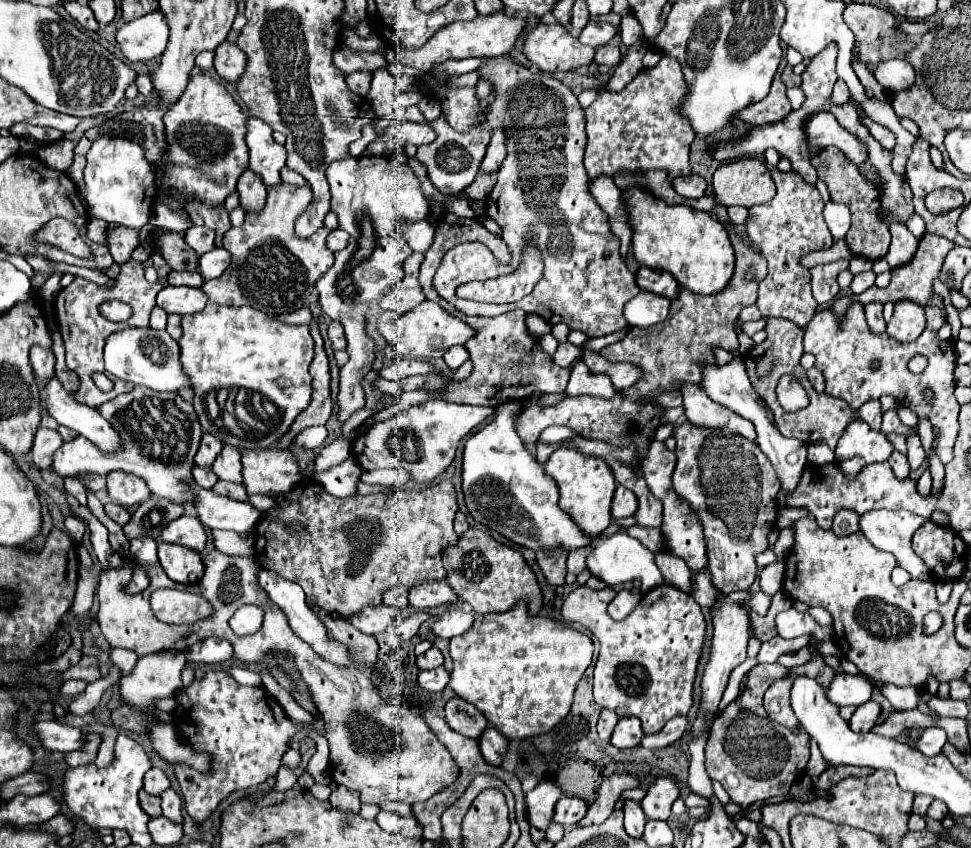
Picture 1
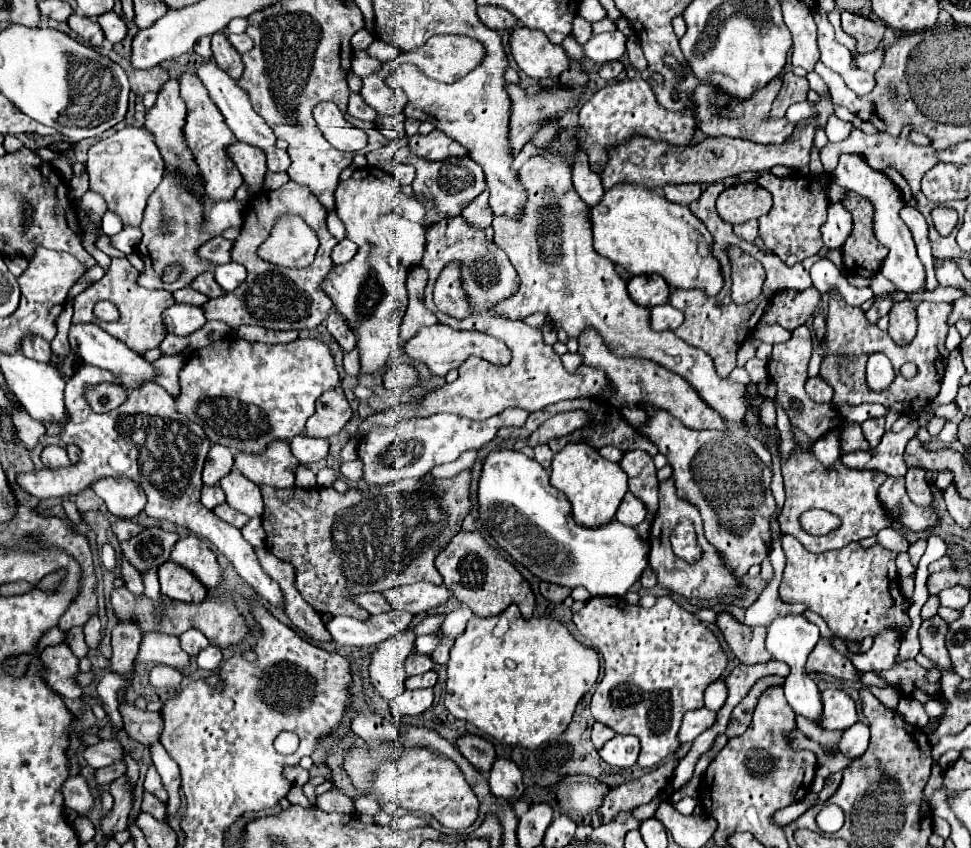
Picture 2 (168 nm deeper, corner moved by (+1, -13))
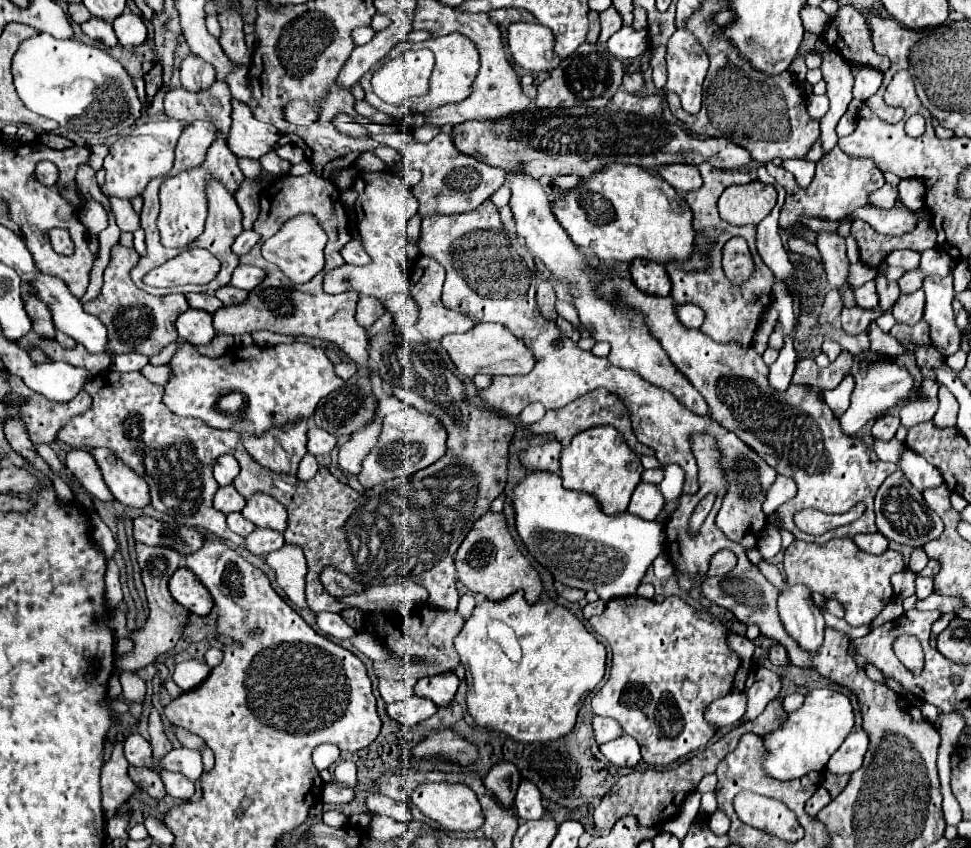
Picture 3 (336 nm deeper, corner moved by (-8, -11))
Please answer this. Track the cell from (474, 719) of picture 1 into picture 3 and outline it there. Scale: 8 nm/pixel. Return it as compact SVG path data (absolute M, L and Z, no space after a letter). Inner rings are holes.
M497 762L495 766L491 766L491 770L487 772L483 782L485 782L487 790L491 790L503 806L513 806L513 798L515 798L519 780L521 780L521 774L515 768L515 764Z

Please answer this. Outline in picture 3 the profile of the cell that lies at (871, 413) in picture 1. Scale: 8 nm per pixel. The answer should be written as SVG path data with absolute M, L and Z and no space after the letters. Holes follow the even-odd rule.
M885 414L883 418L877 418L873 424L873 438L877 440L891 440L895 436L895 430L899 426L897 414Z

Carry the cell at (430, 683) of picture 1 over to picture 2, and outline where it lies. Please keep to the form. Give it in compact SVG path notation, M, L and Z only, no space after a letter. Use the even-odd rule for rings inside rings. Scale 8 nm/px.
M404 690L398 698L390 702L390 714L392 716L420 716L432 706L434 690Z

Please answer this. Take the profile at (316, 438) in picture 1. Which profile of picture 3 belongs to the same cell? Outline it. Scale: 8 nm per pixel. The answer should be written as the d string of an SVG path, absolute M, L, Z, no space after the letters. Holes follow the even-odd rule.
M311 426L309 432L307 432L307 436L309 436L307 452L313 454L313 456L329 454L335 448L335 444L337 444L337 438L335 436L331 436L329 432L325 432L325 430L317 428L317 426Z

